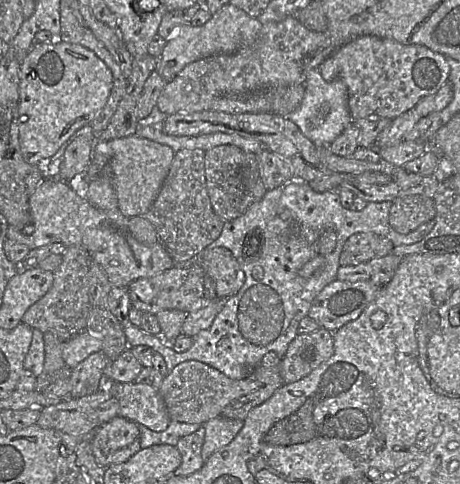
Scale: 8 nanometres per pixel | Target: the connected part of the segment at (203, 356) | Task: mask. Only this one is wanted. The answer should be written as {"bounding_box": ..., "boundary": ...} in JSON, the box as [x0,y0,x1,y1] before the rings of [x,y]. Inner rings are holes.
{"bounding_box":[125,180,435,379],"boundary":[[[299,180],[267,190],[262,199],[252,204],[243,215],[225,222],[218,239],[191,260],[174,265],[178,268],[201,266],[204,255],[216,247],[229,249],[237,259],[244,271],[245,282],[235,295],[225,300],[211,326],[193,337],[194,342],[189,350],[177,353],[161,336],[153,336],[131,324],[125,329],[129,347],[150,347],[163,356],[169,372],[183,362],[194,360],[215,368],[230,379],[248,378],[267,353],[274,352],[279,357],[284,357],[290,343],[298,335],[299,323],[307,316],[314,299],[337,279],[341,253],[352,235],[375,233],[389,239],[394,247],[398,247],[420,242],[435,226],[433,219],[407,235],[399,234],[389,224],[391,206],[392,201],[367,203],[362,211],[354,212],[342,206],[339,193],[318,193],[309,183]],[[326,230],[336,232],[337,243],[334,251],[322,255],[326,264],[318,275],[301,277],[300,269],[317,256],[315,244]]]}

